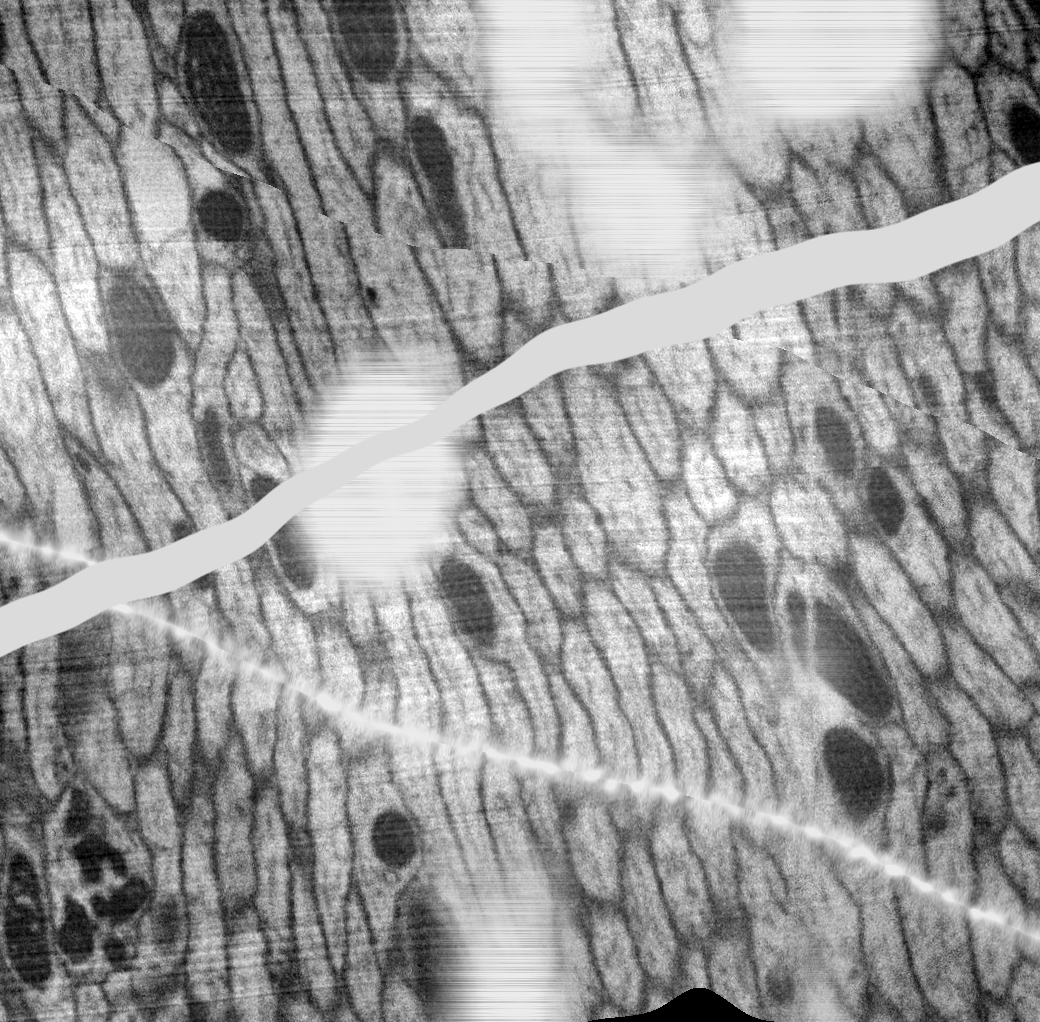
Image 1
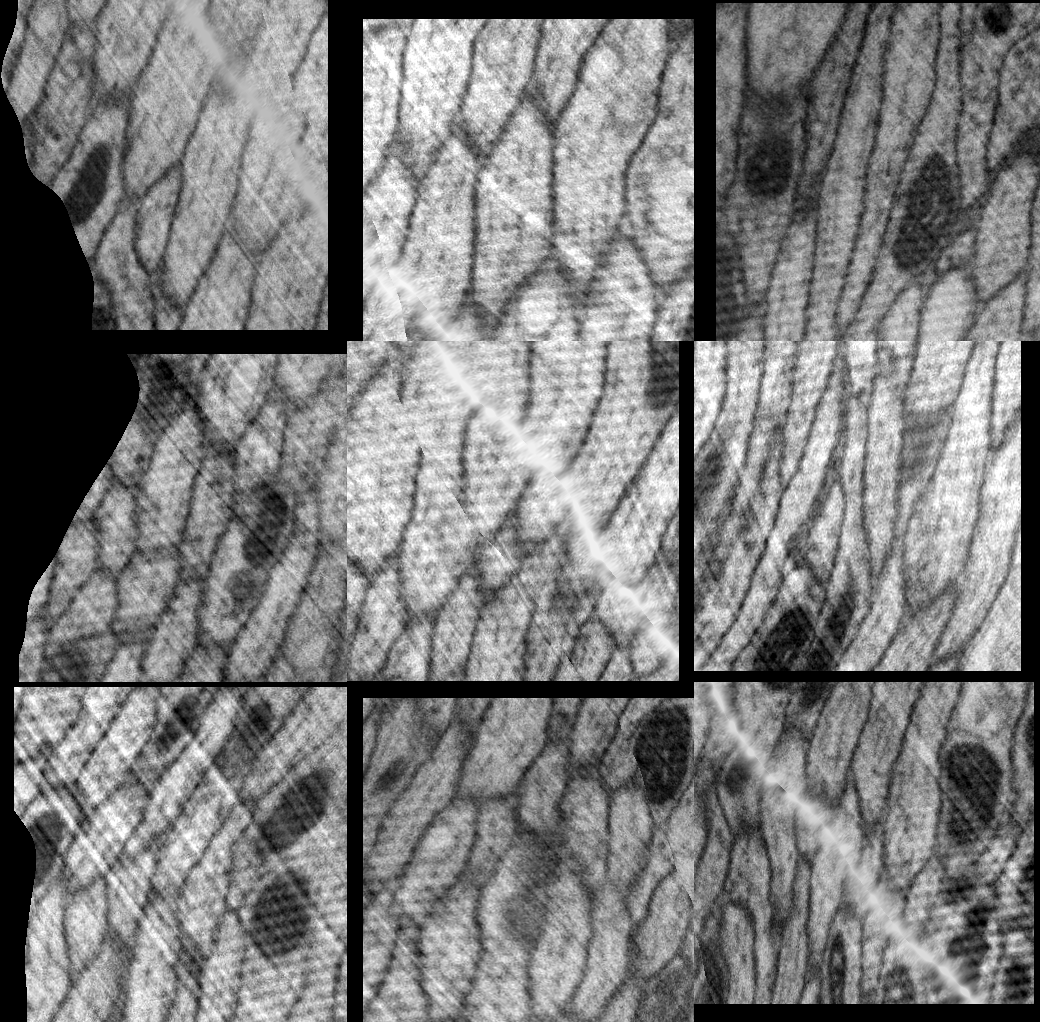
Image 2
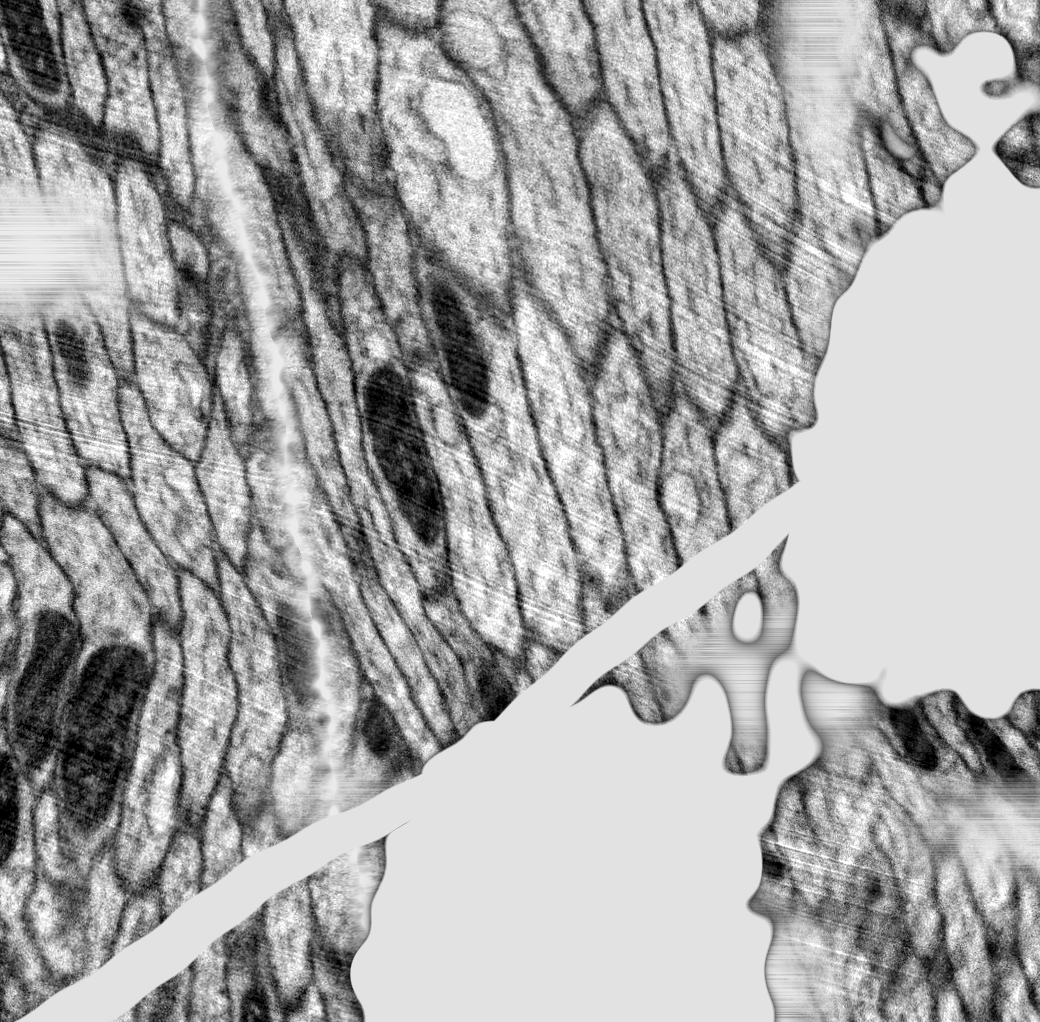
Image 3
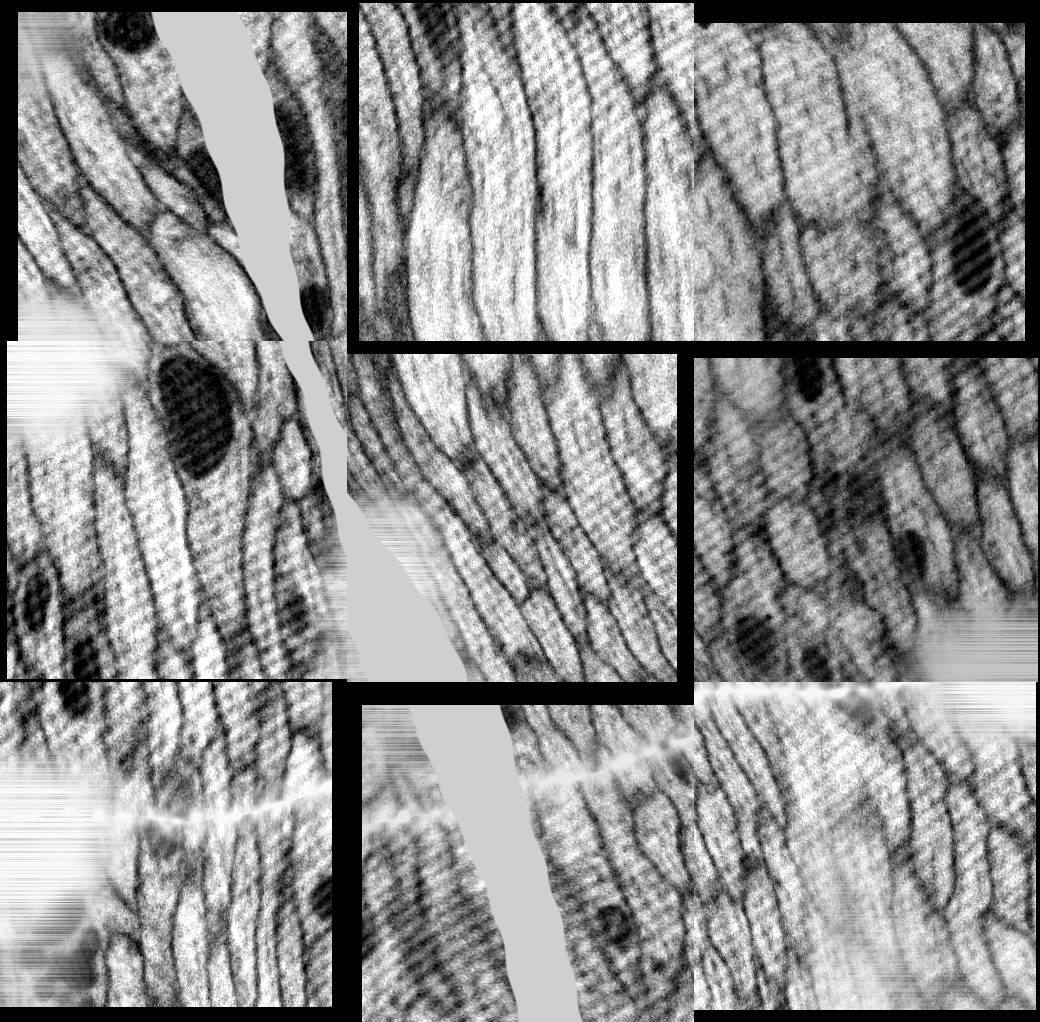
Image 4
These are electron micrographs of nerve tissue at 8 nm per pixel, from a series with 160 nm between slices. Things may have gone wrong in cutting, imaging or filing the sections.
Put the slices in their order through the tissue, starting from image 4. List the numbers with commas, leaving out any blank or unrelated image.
4, 1, 2, 3

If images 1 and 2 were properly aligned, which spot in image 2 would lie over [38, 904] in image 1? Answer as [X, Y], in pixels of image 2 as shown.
[1004, 961]

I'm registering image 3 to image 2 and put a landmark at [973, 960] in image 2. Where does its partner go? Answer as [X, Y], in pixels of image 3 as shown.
[38, 912]

